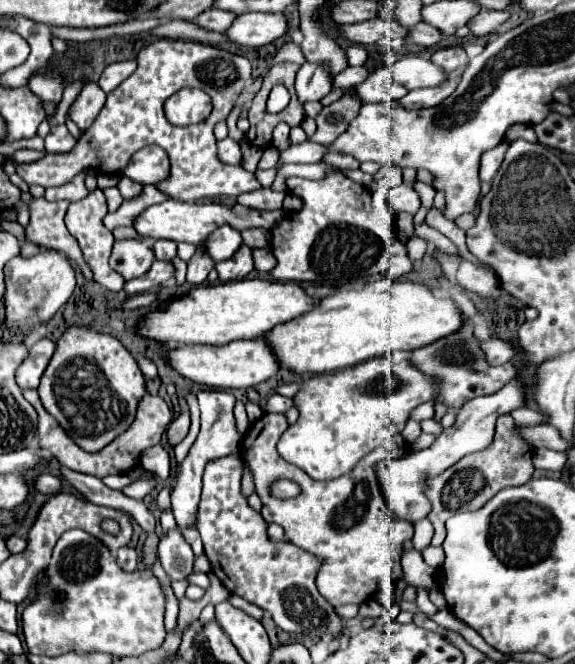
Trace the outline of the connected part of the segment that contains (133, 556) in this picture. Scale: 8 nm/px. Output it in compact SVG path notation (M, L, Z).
M129 546L122 547L117 552L117 563L124 571L133 571L137 567L138 554L134 548Z

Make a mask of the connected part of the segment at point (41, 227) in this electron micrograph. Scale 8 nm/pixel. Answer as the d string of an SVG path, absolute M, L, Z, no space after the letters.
M34 201L30 203L30 223L24 231L24 237L28 243L36 243L44 249L54 249L54 251L62 251L68 259L76 261L76 265L80 267L82 275L86 281L94 281L92 277L92 269L88 267L88 263L82 257L80 245L78 241L68 233L66 225L64 225L64 215L68 209L70 201Z

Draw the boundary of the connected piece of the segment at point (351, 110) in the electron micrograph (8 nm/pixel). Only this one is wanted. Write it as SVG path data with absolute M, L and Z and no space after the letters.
M348 89L348 93L342 95L338 101L328 107L322 107L322 111L316 115L318 131L310 139L322 145L330 145L332 141L336 141L336 137L340 137L350 125L350 121L358 115L360 105L362 103L356 97L356 89Z

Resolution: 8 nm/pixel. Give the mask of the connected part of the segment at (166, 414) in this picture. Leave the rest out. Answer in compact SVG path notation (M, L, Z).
M26 389L24 397L38 409L38 437L40 437L40 447L48 449L64 467L78 471L78 473L88 473L88 475L96 475L96 477L106 477L106 475L114 475L114 473L128 473L130 469L134 469L138 465L138 457L142 455L142 451L146 447L152 447L156 443L160 443L164 431L168 429L168 423L172 421L172 411L168 407L168 403L162 397L154 397L154 395L144 395L138 403L138 411L136 411L136 419L134 423L122 433L118 435L112 443L106 445L106 449L100 449L96 453L88 453L84 449L80 449L70 437L68 433L58 425L58 421L42 407L42 401L38 397L38 389Z

